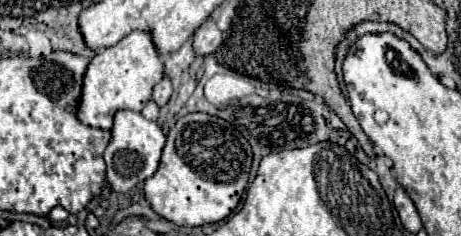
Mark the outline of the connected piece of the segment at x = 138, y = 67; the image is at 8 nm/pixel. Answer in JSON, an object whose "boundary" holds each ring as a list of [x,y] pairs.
{"boundary":[[[132,31],[112,47],[104,47],[90,61],[84,75],[78,117],[82,123],[100,129],[112,129],[116,111],[142,111],[152,97],[154,85],[164,77],[164,59],[158,53],[154,39],[146,31]]]}

